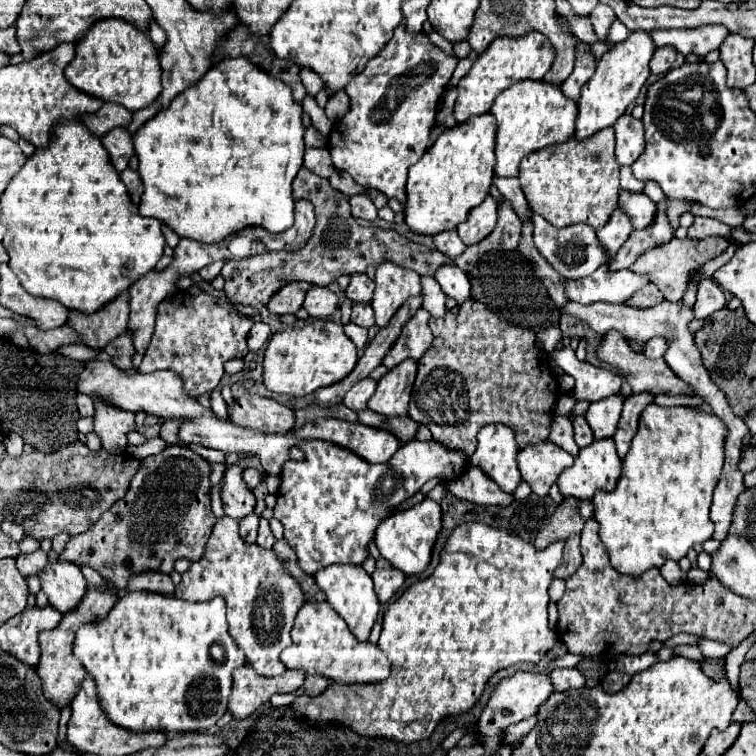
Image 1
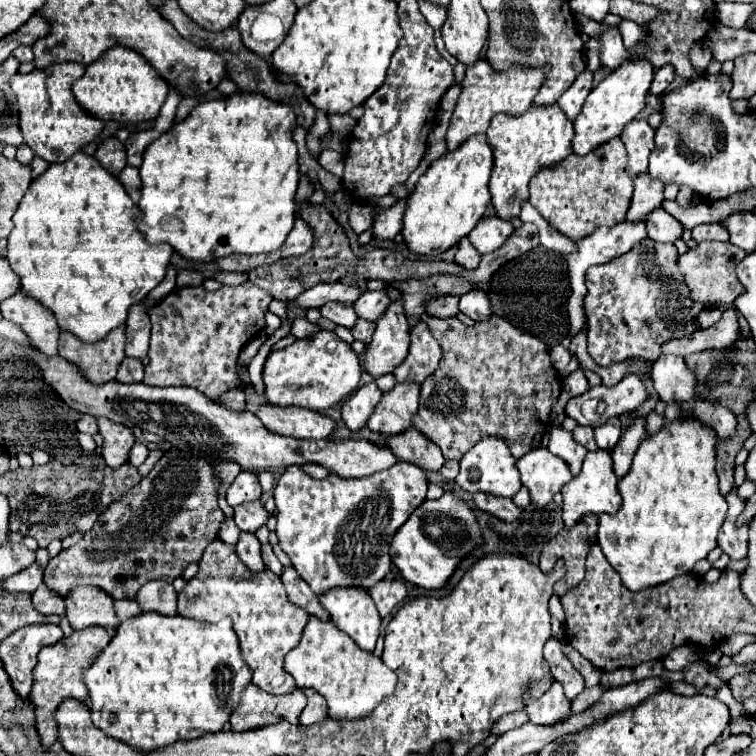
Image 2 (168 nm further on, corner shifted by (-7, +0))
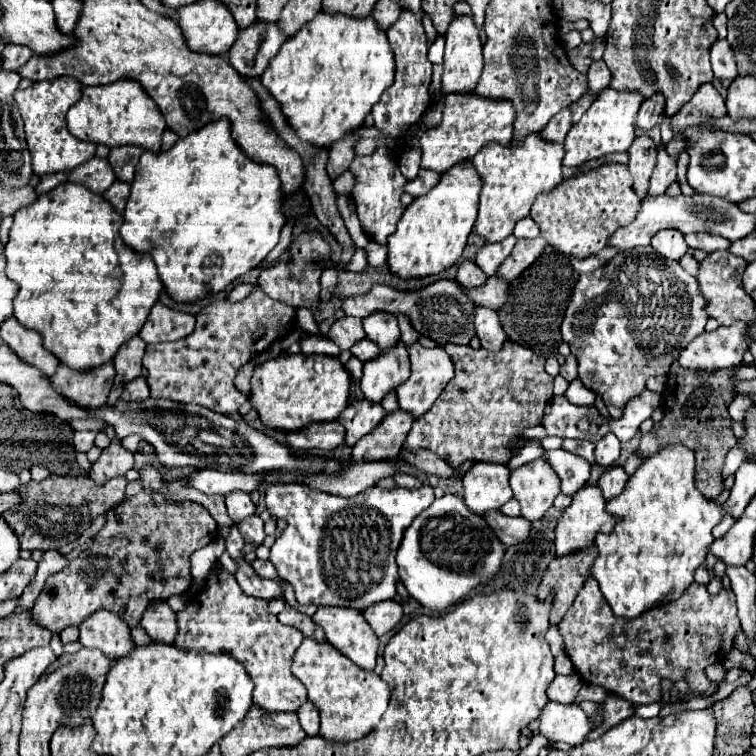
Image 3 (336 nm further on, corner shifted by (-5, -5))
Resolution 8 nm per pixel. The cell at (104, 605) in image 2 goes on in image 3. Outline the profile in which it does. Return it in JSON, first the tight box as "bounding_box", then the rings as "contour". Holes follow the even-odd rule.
{"bounding_box":[80,610,134,660],"contour":[[[106,610],[94,612],[88,620],[82,622],[80,644],[104,652],[110,660],[120,660],[134,648],[130,626]]]}

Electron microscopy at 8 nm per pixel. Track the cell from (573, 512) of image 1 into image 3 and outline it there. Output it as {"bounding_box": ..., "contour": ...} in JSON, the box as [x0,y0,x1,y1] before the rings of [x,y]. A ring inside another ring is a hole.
{"bounding_box":[538,546,598,624],"contour":[[[596,546],[582,552],[574,552],[564,558],[554,558],[548,566],[548,570],[542,576],[542,582],[538,586],[538,598],[546,600],[554,596],[552,600],[552,612],[550,612],[550,624],[558,624],[562,616],[568,612],[572,602],[576,600],[582,584],[590,576],[590,568],[594,560],[598,558]]]}

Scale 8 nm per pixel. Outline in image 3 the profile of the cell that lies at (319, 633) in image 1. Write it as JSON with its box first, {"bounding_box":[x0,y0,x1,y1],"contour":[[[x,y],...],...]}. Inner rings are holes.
{"bounding_box":[292,638,390,742],"contour":[[[304,638],[300,648],[294,654],[292,662],[294,676],[306,686],[308,700],[320,712],[320,736],[330,742],[352,742],[370,734],[382,714],[388,708],[390,686],[376,674],[358,668],[346,656],[342,656],[328,642],[314,642],[312,638]]]}

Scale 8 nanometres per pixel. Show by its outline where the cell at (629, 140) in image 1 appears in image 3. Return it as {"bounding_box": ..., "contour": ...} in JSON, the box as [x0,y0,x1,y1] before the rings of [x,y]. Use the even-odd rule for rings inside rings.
{"bounding_box":[628,136,656,198],"contour":[[[640,136],[632,142],[628,154],[630,154],[628,168],[634,178],[634,190],[636,190],[638,198],[646,198],[648,186],[650,186],[650,176],[656,166],[656,144],[648,136]]]}

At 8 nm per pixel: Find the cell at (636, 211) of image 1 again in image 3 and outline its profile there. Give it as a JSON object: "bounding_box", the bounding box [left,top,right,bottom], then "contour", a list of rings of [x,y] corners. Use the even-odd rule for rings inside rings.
{"bounding_box":[652,230,688,260],"contour":[[[662,230],[652,238],[652,246],[658,254],[670,258],[670,260],[680,260],[688,252],[688,244],[684,242],[682,232],[674,230]]]}

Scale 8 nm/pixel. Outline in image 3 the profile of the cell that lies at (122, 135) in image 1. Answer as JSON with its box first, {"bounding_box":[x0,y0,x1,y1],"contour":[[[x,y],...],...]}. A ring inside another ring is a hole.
{"bounding_box":[68,158,114,194],"contour":[[[92,158],[84,164],[80,164],[78,168],[74,168],[70,174],[68,174],[68,182],[78,182],[78,184],[84,184],[88,190],[96,192],[96,194],[102,194],[106,192],[106,188],[110,188],[110,184],[114,182],[114,172],[108,164],[108,160],[102,160],[102,158]]]}

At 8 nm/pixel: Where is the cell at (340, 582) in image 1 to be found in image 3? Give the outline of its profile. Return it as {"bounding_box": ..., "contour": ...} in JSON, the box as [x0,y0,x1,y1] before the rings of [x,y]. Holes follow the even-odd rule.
{"bounding_box":[312,608,378,670],"contour":[[[318,608],[312,620],[324,630],[326,640],[362,670],[374,670],[378,638],[360,612],[350,608]]]}

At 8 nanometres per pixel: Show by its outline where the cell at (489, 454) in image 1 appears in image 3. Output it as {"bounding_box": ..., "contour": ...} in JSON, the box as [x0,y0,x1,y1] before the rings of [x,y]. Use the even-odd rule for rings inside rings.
{"bounding_box":[464,462,512,516],"contour":[[[476,462],[464,476],[464,504],[474,512],[484,516],[490,510],[500,510],[512,498],[512,490],[508,486],[510,470],[504,464],[490,464],[490,462]]]}

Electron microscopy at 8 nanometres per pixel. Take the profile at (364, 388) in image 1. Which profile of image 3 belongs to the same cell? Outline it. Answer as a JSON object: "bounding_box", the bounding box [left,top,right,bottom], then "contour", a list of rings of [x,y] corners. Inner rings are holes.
{"bounding_box":[338,400,386,446],"contour":[[[356,400],[346,406],[338,422],[346,428],[346,444],[354,446],[362,436],[370,434],[386,416],[380,404],[370,404],[366,400]]]}

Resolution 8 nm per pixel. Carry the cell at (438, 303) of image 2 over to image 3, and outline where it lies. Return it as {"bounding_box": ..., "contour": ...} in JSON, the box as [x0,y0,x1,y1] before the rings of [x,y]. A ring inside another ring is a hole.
{"bounding_box":[342,280,476,344],"contour":[[[438,280],[418,292],[398,292],[388,286],[374,286],[370,294],[346,298],[342,300],[342,310],[350,316],[366,318],[372,312],[390,312],[390,314],[404,314],[412,328],[434,340],[436,344],[470,344],[470,340],[476,336],[474,332],[474,308],[476,304],[462,292],[462,288],[456,284],[456,280]]]}

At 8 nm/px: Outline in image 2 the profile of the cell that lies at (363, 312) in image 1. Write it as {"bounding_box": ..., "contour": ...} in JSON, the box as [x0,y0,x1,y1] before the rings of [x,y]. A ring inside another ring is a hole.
{"bounding_box":[352,319,374,343],"contour":[[[358,319],[358,323],[356,323],[356,327],[352,329],[352,335],[354,335],[354,339],[360,339],[360,341],[364,341],[364,343],[370,343],[370,339],[372,339],[372,333],[374,333],[374,323],[368,323],[366,319]]]}

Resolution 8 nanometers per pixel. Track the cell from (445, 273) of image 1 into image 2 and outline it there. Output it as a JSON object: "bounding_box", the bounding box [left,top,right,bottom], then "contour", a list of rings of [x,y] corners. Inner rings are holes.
{"bounding_box":[460,289,492,321],"contour":[[[470,289],[468,293],[460,295],[460,311],[474,321],[484,321],[492,315],[488,293],[482,289]]]}

